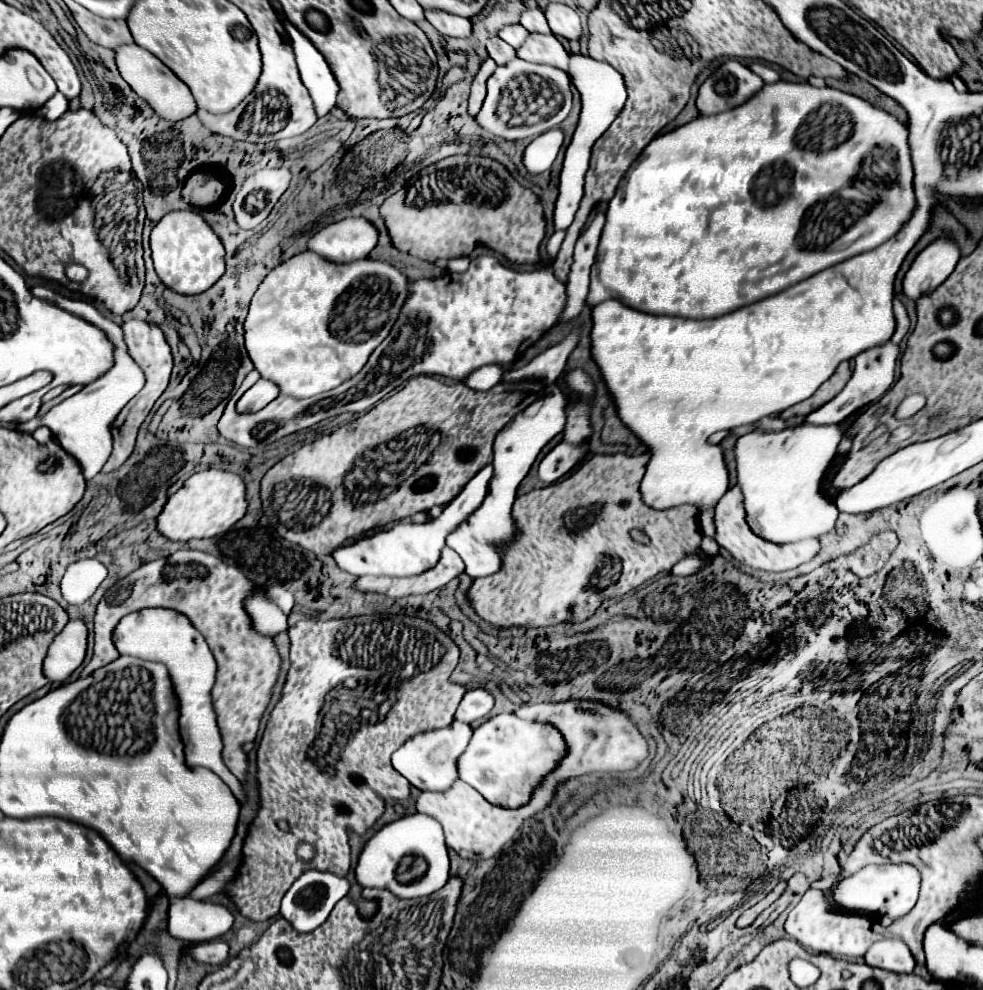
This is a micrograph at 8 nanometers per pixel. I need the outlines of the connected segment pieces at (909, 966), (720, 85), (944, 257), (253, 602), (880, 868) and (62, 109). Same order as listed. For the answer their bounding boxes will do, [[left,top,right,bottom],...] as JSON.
[[864,939,916,973],[696,59,764,115],[904,239,960,301],[246,591,288,637],[832,863,922,921],[42,93,68,121]]

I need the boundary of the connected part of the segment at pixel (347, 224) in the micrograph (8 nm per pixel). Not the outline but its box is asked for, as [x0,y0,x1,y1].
[308,217,378,263]

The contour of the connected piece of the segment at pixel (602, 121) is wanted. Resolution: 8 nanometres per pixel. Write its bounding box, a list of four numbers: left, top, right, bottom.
[554,55,626,229]

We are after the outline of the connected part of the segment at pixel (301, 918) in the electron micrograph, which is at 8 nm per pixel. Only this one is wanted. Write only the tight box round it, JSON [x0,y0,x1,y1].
[280,871,350,933]

